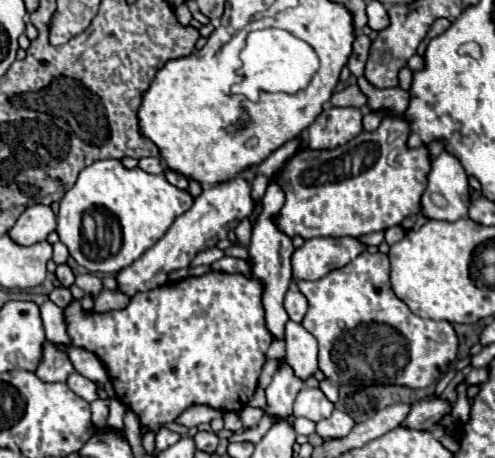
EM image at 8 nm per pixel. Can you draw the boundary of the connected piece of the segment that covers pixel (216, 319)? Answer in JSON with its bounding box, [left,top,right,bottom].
[62,271,274,429]

